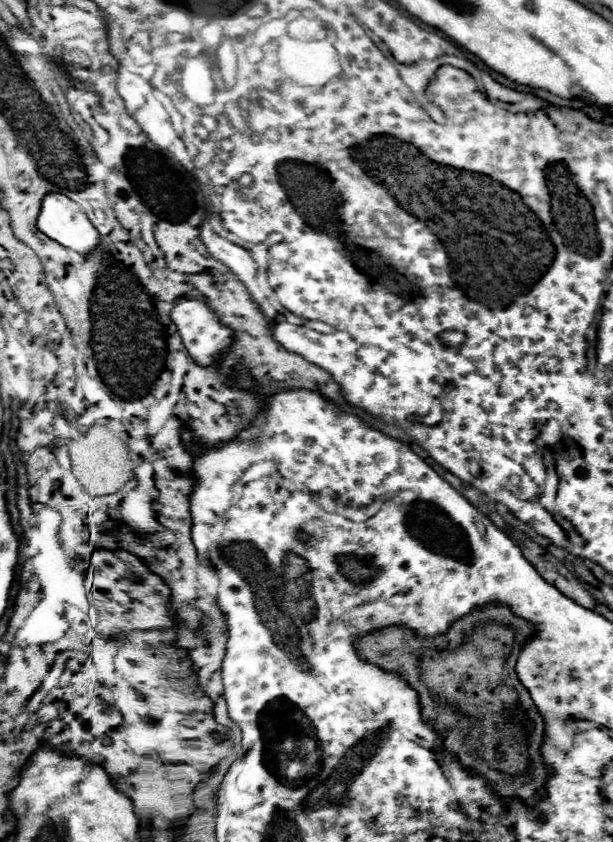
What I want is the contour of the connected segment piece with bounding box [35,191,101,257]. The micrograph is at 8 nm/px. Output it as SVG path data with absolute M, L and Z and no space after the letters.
M47 193L43 197L39 219L35 223L43 235L57 241L65 249L87 257L97 245L101 245L99 231L79 211L77 203L63 193Z

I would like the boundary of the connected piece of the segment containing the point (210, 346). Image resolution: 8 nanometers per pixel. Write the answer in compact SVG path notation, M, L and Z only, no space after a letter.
M181 297L175 303L175 307L171 311L171 317L173 317L173 323L177 325L177 331L181 333L181 339L185 343L185 349L203 367L215 363L219 359L219 355L225 353L227 347L231 347L232 345L232 329L221 323L217 319L217 315L203 301L197 301L197 299L191 299L191 297Z

